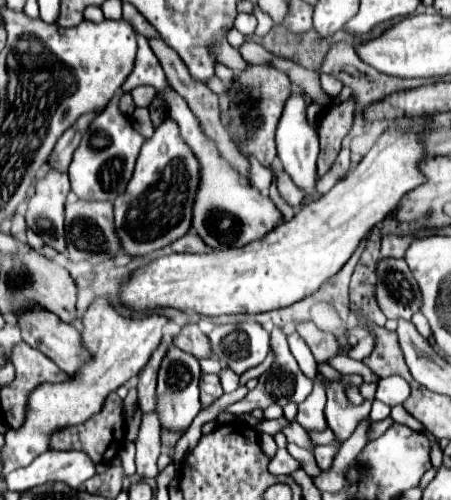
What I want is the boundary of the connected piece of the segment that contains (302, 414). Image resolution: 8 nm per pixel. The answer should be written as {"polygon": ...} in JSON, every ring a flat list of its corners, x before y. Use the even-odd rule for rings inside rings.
{"polygon":[[325,381,323,383,315,383,311,395,301,401,297,407,297,417,295,421,305,427,305,429,323,429,325,423,325,415,323,415,323,407,325,407]]}

